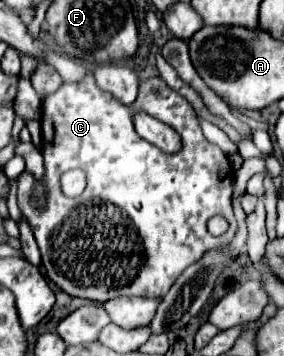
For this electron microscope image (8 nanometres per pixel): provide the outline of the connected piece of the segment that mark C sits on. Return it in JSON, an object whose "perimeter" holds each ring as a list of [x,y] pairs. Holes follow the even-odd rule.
{"perimeter":[[[87,72],[87,76],[79,82],[63,82],[55,92],[43,96],[41,128],[47,208],[38,211],[30,205],[37,181],[27,170],[17,176],[17,204],[35,234],[47,278],[65,294],[93,302],[107,302],[117,296],[163,298],[185,268],[195,264],[207,250],[227,246],[235,236],[237,222],[231,208],[231,158],[219,146],[205,140],[191,102],[171,90],[161,76],[139,82],[139,94],[133,106],[127,106],[109,92],[103,92],[95,82],[93,72]],[[139,110],[175,128],[181,136],[183,148],[175,154],[165,154],[155,144],[139,138],[131,122],[131,116]],[[73,168],[81,168],[87,174],[87,188],[79,198],[67,198],[59,188],[61,174]],[[215,214],[229,220],[229,230],[221,238],[213,238],[207,232],[207,220]]]}

